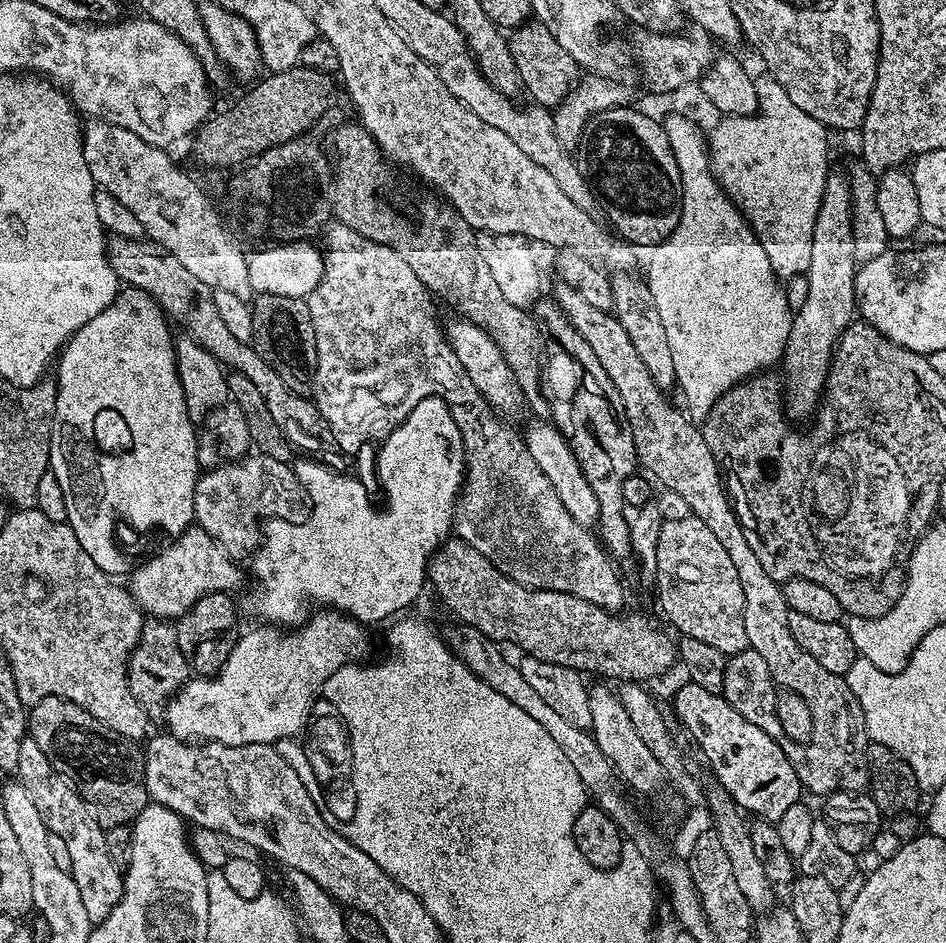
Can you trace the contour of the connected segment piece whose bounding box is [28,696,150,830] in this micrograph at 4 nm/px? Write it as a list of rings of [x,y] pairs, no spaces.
[[[57,696],[42,698],[42,702],[31,705],[28,713],[28,736],[34,742],[38,742],[38,746],[42,746],[42,754],[50,758],[52,765],[75,784],[80,797],[95,812],[101,828],[107,830],[123,824],[131,825],[150,802],[148,790],[144,785],[144,752],[141,745],[110,730],[110,726],[98,722],[94,714],[86,714],[82,706]]]

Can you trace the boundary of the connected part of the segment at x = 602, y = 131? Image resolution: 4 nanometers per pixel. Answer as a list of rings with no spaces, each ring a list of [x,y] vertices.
[[[631,106],[594,112],[584,123],[578,148],[584,151],[578,156],[584,179],[592,185],[593,193],[613,208],[612,224],[621,241],[632,246],[661,244],[675,230],[680,217],[680,171],[659,119],[651,120],[646,113]]]

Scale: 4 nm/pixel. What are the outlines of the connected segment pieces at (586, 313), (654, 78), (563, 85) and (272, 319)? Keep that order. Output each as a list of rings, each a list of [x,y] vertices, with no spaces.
[[[557,283],[555,287],[555,303],[564,311],[574,330],[586,338],[598,362],[602,362],[602,370],[606,370],[610,382],[614,382],[614,390],[618,390],[618,408],[632,435],[639,467],[654,478],[661,489],[678,494],[686,502],[689,513],[710,526],[710,531],[718,537],[718,542],[722,542],[726,554],[730,554],[734,570],[738,570],[738,582],[742,582],[744,595],[749,648],[728,657],[722,693],[726,702],[730,702],[730,706],[734,706],[746,722],[758,726],[758,730],[766,730],[774,742],[787,745],[786,730],[782,730],[778,723],[778,685],[794,694],[802,694],[802,698],[806,698],[806,706],[810,706],[814,730],[807,744],[803,745],[804,756],[797,755],[794,760],[801,789],[805,793],[813,792],[819,798],[826,798],[831,792],[863,793],[868,786],[866,753],[869,739],[862,706],[858,706],[858,698],[854,698],[854,690],[850,690],[845,677],[830,674],[830,670],[810,658],[810,654],[794,642],[788,626],[789,611],[784,601],[784,589],[770,578],[770,574],[766,574],[766,570],[762,570],[762,562],[758,562],[758,554],[754,554],[752,542],[742,530],[722,479],[722,469],[710,454],[703,431],[664,397],[667,395],[657,386],[654,378],[650,378],[650,370],[646,370],[642,358],[638,358],[638,350],[634,350],[634,342],[630,342],[630,334],[622,330],[622,322],[618,322],[612,312],[590,306],[590,302],[574,294],[570,286]]]
[[[689,23],[687,27],[683,29],[684,36],[668,32],[639,33],[636,52],[634,50],[634,64],[640,67],[641,78],[656,92],[676,92],[687,84],[695,85],[718,55],[717,41],[706,30],[702,30],[702,26]]]
[[[532,18],[528,23],[521,24],[519,28],[511,29],[508,36],[510,58],[514,58],[514,66],[520,75],[523,91],[528,91],[528,96],[533,105],[553,109],[568,97],[581,75],[582,69],[558,44],[554,34],[546,30],[546,26],[539,20]]]
[[[257,295],[252,309],[252,342],[257,354],[278,373],[278,378],[294,390],[294,394],[311,397],[318,350],[314,338],[314,322],[310,322],[307,299]]]

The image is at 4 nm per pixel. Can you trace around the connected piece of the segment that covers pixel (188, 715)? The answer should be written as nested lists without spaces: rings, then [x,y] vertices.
[[[320,610],[309,615],[303,624],[285,630],[280,626],[252,628],[237,639],[227,662],[214,676],[200,676],[188,683],[168,701],[167,731],[177,740],[205,744],[271,744],[288,740],[305,731],[310,723],[312,706],[323,693],[326,678],[350,662],[360,662],[368,652],[369,629],[358,620],[335,610]]]

